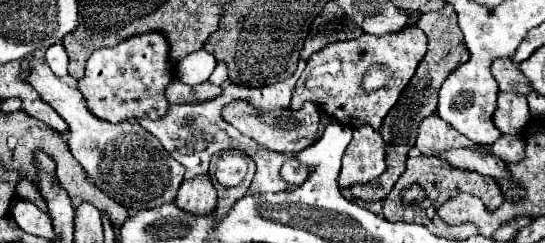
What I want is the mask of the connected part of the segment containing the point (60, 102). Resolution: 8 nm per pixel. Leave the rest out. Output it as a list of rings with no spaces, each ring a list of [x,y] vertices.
[[[33,57],[29,71],[31,87],[69,123],[69,149],[73,157],[85,173],[91,175],[93,183],[105,191],[105,195],[117,199],[117,203],[129,209],[153,209],[175,199],[185,169],[161,147],[161,143],[157,143],[153,135],[149,135],[149,131],[137,121],[105,123],[105,119],[97,119],[89,107],[85,107],[81,91],[57,79],[43,57]]]

